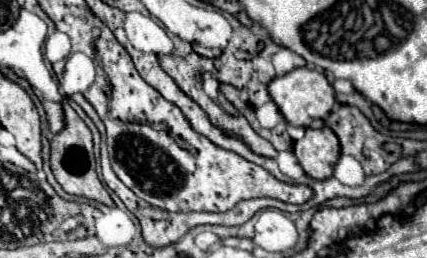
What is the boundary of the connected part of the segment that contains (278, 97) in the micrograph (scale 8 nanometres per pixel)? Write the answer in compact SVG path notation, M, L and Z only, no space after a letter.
M300 67L282 77L276 77L272 81L272 85L268 85L268 91L270 91L270 97L274 99L274 103L278 105L278 109L282 111L284 119L296 127L310 127L310 123L314 119L326 119L336 101L334 89L332 89L330 81L326 79L326 75L316 69L310 69L310 67Z

